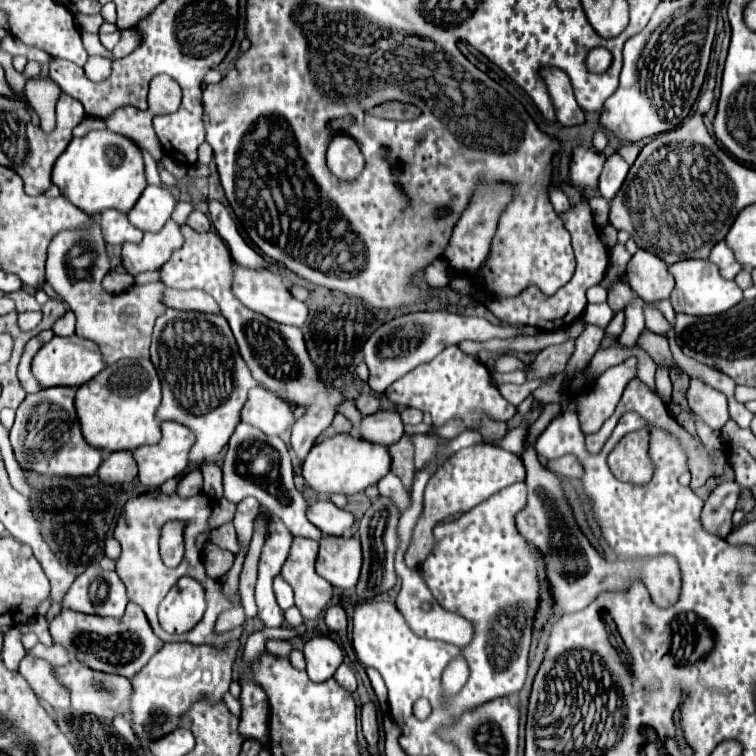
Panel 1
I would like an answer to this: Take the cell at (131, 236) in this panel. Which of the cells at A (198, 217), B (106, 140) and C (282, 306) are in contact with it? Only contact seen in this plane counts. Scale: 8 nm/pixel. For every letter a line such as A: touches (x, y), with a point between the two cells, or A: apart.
A: apart
B: touches (112, 208)
C: apart

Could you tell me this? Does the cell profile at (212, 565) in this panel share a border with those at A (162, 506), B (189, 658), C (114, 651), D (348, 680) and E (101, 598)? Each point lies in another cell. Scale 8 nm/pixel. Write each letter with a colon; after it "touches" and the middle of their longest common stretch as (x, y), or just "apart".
A: touches (205, 568)
B: apart
C: apart
D: apart
E: apart

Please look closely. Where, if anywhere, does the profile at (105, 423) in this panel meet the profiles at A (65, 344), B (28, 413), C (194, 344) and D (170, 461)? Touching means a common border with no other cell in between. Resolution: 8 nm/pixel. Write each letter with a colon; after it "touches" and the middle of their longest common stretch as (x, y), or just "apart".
A: touches (93, 377)
B: touches (81, 429)
C: touches (160, 389)
D: touches (151, 444)

